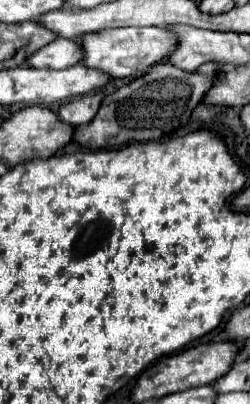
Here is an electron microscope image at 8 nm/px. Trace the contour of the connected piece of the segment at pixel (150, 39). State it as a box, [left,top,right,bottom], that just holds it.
[81,27,175,77]

